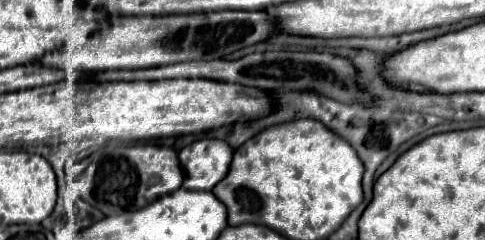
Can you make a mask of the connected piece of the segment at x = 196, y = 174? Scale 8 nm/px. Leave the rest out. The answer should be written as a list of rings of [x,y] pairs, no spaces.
[[[200,139],[180,151],[180,165],[186,173],[184,189],[210,191],[224,179],[232,163],[232,149],[220,139]]]

